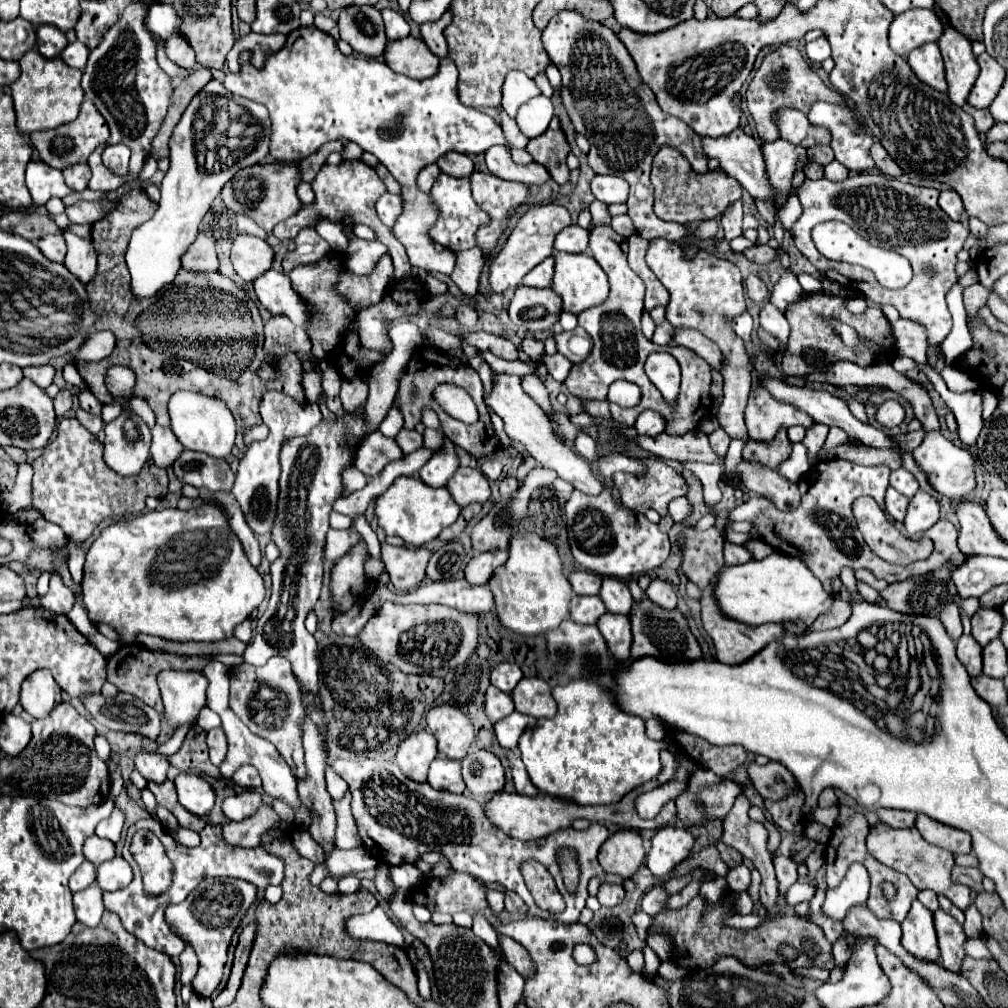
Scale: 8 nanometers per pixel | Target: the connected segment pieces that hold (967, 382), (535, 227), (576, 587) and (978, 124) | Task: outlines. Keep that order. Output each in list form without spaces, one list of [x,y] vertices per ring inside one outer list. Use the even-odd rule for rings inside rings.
[[[945,366],[941,370],[941,376],[945,378],[945,382],[951,390],[973,390],[973,388],[977,390],[979,388],[979,382],[969,372],[965,372],[957,366]]]
[[[545,204],[545,206],[533,206],[529,208],[515,224],[511,236],[503,244],[501,252],[491,260],[489,266],[489,284],[493,292],[505,292],[509,288],[517,288],[525,274],[529,274],[537,264],[541,264],[547,256],[553,252],[553,240],[555,236],[571,224],[567,208],[559,204]]]
[[[577,570],[569,576],[569,582],[573,586],[573,592],[575,594],[581,594],[581,596],[589,596],[589,594],[599,594],[599,588],[601,588],[601,576],[599,574],[593,574],[593,572],[585,572],[585,570]]]
[[[965,104],[963,108],[973,116],[975,128],[977,128],[979,134],[985,134],[985,132],[995,124],[995,120],[993,120],[993,116],[991,116],[989,110],[979,110],[979,108],[973,108],[973,106],[969,106],[969,104]]]

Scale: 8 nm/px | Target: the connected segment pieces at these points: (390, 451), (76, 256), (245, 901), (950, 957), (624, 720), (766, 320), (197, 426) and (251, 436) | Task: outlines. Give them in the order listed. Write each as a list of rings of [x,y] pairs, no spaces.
[[[375,430],[369,436],[365,436],[365,442],[361,442],[357,450],[355,468],[363,472],[367,478],[371,478],[373,474],[379,474],[389,462],[397,458],[403,458],[403,452],[397,446],[397,442]]]
[[[63,232],[63,236],[67,242],[67,256],[63,264],[87,286],[97,272],[97,252],[93,250],[91,240],[79,238],[71,232]]]
[[[205,878],[205,882],[201,882],[197,890],[193,890],[185,898],[185,902],[167,908],[165,912],[167,924],[175,928],[175,934],[181,940],[193,946],[199,958],[199,970],[191,982],[195,994],[209,998],[213,990],[219,986],[227,962],[227,948],[245,912],[255,902],[255,896],[257,896],[257,888],[249,882],[241,882],[237,878]]]
[[[937,910],[933,914],[933,920],[935,920],[937,940],[939,940],[939,948],[941,948],[943,968],[951,970],[951,972],[961,972],[961,964],[965,958],[963,946],[967,940],[963,926],[943,910]]]
[[[573,680],[565,686],[553,688],[553,698],[557,702],[557,714],[553,718],[537,720],[537,726],[525,730],[525,734],[519,738],[521,760],[525,762],[529,778],[539,792],[553,794],[555,798],[573,798],[573,802],[581,806],[615,804],[627,792],[651,780],[661,770],[659,752],[665,750],[667,744],[647,738],[645,722],[639,716],[625,712],[609,688],[591,680]]]
[[[767,302],[767,304],[763,306],[763,310],[761,310],[761,314],[759,314],[759,324],[761,324],[767,332],[775,334],[775,336],[779,338],[779,342],[783,342],[783,344],[787,342],[789,322],[787,322],[785,316],[781,314],[781,310],[777,310],[777,308],[771,306],[771,302]]]
[[[179,390],[169,400],[169,414],[171,414],[171,430],[185,448],[195,452],[205,452],[213,458],[227,458],[231,454],[237,426],[231,410],[223,400],[199,392]]]
[[[265,424],[256,425],[249,429],[249,432],[244,436],[244,443],[249,445],[252,441],[259,441],[264,439],[264,431],[268,431]]]

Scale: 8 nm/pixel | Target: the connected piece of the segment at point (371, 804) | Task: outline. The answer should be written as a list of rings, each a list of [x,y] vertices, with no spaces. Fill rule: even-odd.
[[[335,760],[331,764],[333,770],[347,782],[352,794],[351,810],[355,820],[361,820],[361,840],[365,848],[375,856],[383,858],[389,866],[401,866],[401,864],[413,864],[417,862],[425,852],[437,850],[443,852],[445,858],[451,862],[453,870],[463,870],[467,874],[473,874],[483,883],[498,882],[507,890],[514,891],[529,906],[529,912],[541,918],[551,918],[563,924],[573,924],[579,920],[579,912],[585,908],[587,900],[587,882],[593,876],[603,874],[603,868],[597,862],[597,854],[601,844],[607,840],[607,828],[603,824],[591,824],[587,830],[557,830],[557,834],[549,834],[549,838],[539,838],[531,842],[521,842],[517,838],[507,836],[501,828],[491,824],[491,820],[485,816],[485,808],[481,802],[469,798],[469,796],[457,796],[449,792],[433,790],[427,782],[417,784],[411,778],[407,778],[397,764],[391,762],[377,762],[377,760]],[[561,846],[573,846],[579,854],[579,866],[581,866],[581,884],[577,896],[571,896],[561,880],[561,868],[555,862],[555,850]],[[535,858],[539,862],[545,862],[545,868],[553,874],[557,890],[561,892],[565,900],[565,910],[561,914],[549,914],[535,906],[529,890],[523,884],[523,878],[519,876],[521,862]]]

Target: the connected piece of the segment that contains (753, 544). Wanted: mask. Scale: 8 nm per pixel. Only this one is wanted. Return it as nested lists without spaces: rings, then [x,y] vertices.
[[[751,540],[751,542],[747,543],[747,548],[753,552],[753,558],[755,560],[762,560],[763,556],[769,556],[771,552],[775,552],[777,548],[773,548],[773,546],[769,546],[763,540]]]

